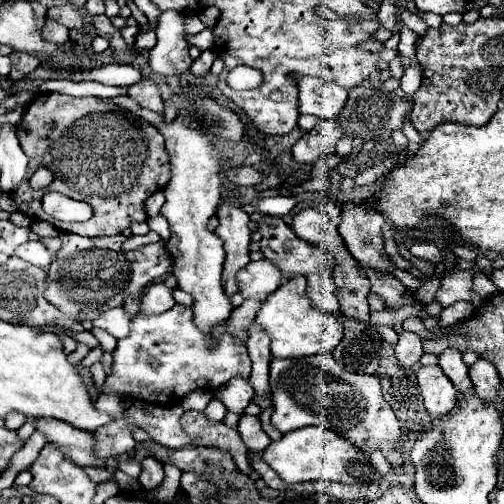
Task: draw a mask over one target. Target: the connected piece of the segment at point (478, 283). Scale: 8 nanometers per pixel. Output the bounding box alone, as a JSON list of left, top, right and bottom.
[472,273,500,297]

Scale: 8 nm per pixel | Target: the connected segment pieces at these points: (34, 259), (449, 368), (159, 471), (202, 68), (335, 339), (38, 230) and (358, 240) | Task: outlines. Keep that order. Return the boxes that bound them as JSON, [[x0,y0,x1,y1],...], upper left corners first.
[[16,241,54,269],[438,347,472,399],[138,457,164,491],[190,51,216,75],[256,277,342,357],[30,220,60,237],[338,205,390,271]]

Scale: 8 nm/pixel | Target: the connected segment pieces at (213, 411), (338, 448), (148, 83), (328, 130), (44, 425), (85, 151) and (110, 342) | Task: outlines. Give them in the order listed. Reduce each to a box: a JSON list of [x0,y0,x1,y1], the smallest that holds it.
[[204,399,226,421],[264,427,378,485],[128,75,164,113],[292,121,340,163],[36,419,96,467],[12,93,170,237],[92,327,117,353]]

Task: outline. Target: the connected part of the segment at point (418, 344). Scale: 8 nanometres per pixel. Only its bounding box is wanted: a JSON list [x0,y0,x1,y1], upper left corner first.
[394,331,424,367]

